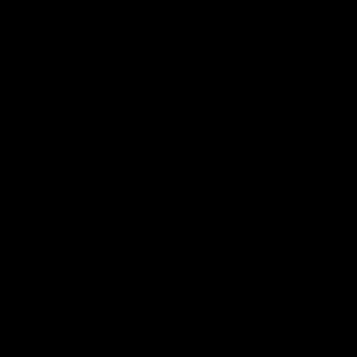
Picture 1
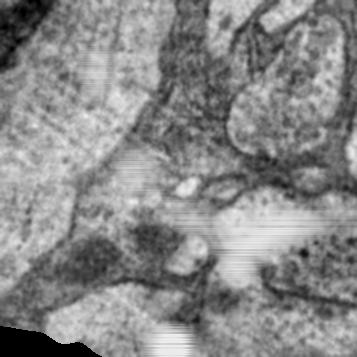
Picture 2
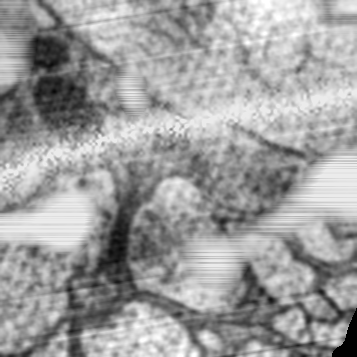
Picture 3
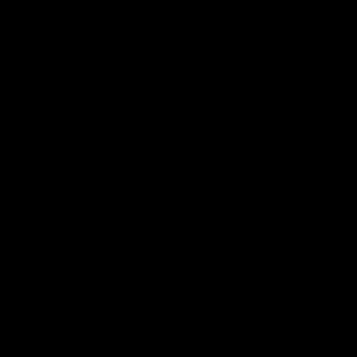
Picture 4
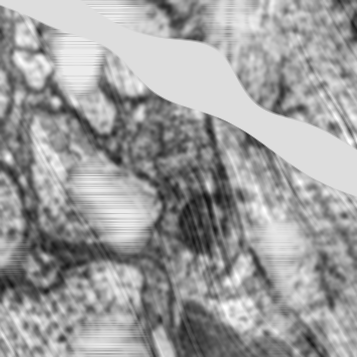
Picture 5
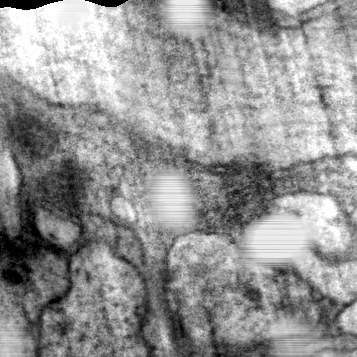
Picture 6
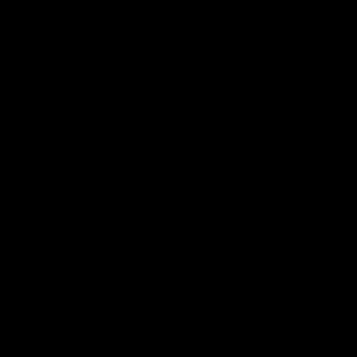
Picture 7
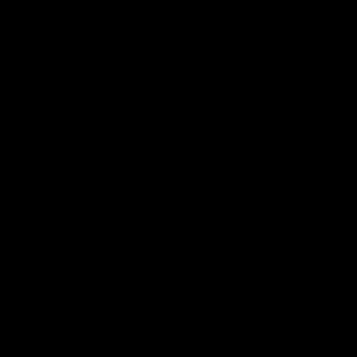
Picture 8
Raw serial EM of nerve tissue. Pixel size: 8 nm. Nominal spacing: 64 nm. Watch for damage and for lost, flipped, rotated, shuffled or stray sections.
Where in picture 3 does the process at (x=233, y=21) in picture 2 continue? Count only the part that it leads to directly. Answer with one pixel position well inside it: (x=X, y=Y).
(x=314, y=237)

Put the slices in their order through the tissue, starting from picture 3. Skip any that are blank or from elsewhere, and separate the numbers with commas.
3, 5, 6, 2

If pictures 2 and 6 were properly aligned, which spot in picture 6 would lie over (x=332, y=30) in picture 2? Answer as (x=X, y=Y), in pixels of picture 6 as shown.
(x=307, y=318)

